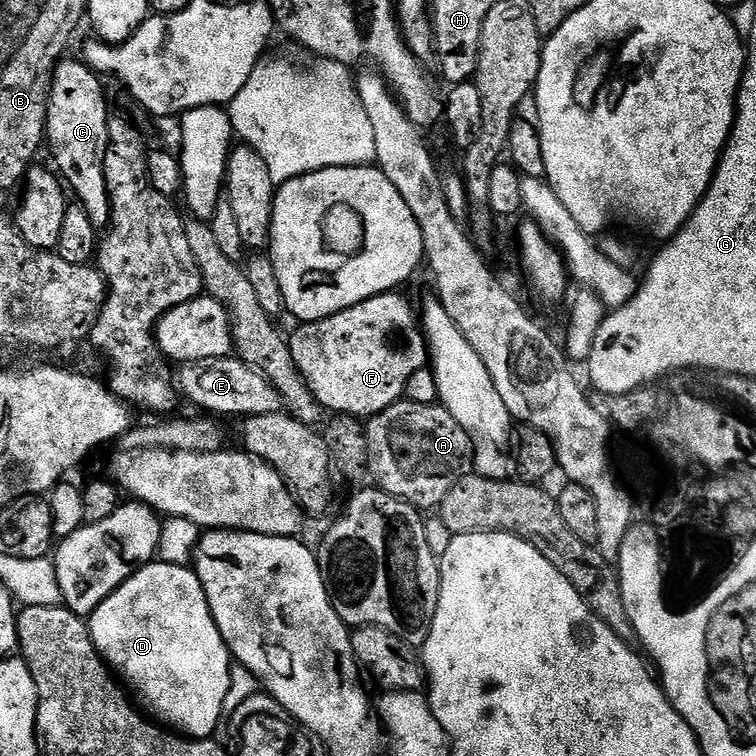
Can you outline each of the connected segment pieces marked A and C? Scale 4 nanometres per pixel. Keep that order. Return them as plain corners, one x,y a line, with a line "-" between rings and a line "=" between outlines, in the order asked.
401,399
378,415
367,421
368,434
368,471
371,479
378,485
380,491
389,492
400,500
405,500
417,510
424,508
439,509
441,502
450,494
450,486
458,482
474,464
474,449
472,439
458,426
458,422
439,403
415,404
=
65,58
56,65
48,94
46,148
47,151
52,151
51,163
62,177
63,183
70,189
71,195
83,206
86,214
90,214
90,222
94,222
98,230
104,230
112,219
104,173
110,109
100,83
101,77
93,72
83,59

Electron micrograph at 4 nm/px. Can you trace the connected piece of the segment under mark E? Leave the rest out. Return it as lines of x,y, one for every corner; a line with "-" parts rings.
223,356
199,360
193,364
183,365
178,372
178,388
192,404
205,408
213,417
216,416
261,416
281,411
282,401
278,390
260,372
255,372
249,364
238,358

